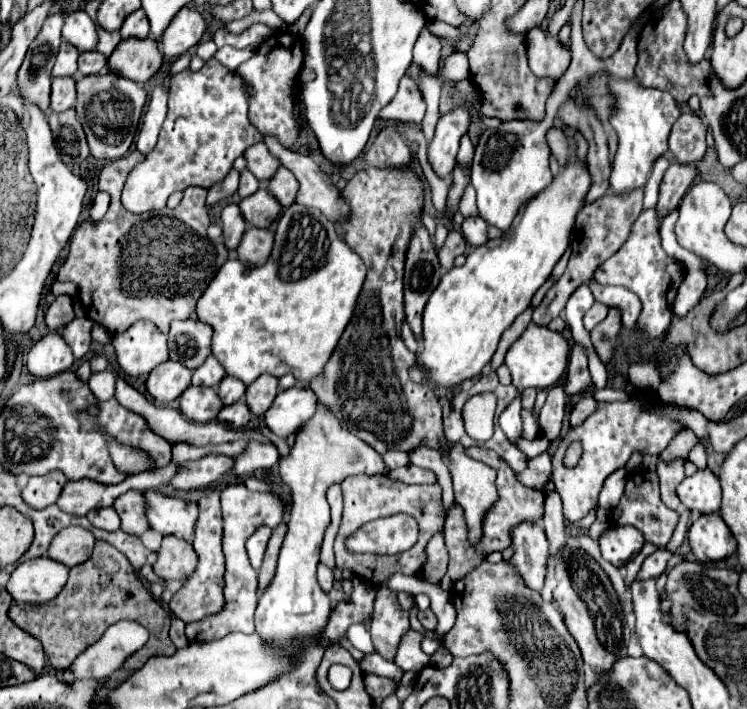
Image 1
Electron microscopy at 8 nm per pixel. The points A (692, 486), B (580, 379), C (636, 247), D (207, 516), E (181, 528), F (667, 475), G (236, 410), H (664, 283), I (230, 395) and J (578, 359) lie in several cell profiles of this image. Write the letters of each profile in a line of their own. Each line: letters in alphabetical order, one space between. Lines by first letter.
A
B J
C H
D
E
F
G
I

